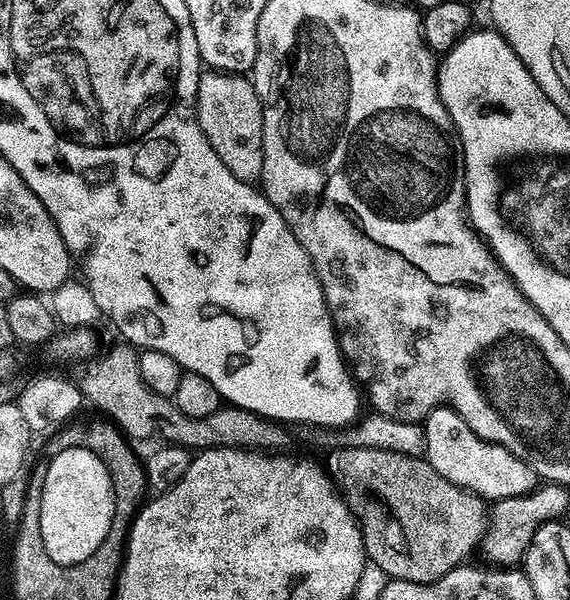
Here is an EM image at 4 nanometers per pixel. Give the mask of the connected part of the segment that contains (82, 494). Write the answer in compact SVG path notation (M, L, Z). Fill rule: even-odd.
M63 448L55 451L50 465L45 465L43 497L40 498L40 534L48 558L57 564L79 564L98 554L100 542L110 533L114 517L114 491L108 470L90 448Z

